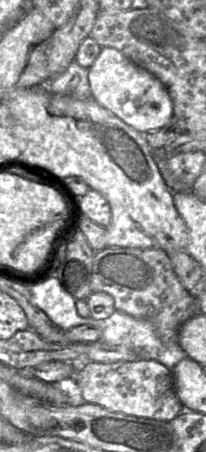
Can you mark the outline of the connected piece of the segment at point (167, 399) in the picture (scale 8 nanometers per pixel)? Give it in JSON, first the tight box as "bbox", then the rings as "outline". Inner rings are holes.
{"bbox":[74,360,183,422],"outline":[[[155,360],[87,362],[74,374],[74,382],[83,400],[113,412],[170,422],[183,412],[175,390],[172,371]]]}

